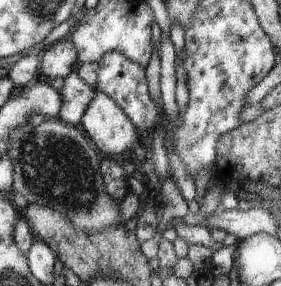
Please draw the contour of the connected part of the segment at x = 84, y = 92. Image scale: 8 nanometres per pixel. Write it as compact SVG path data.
M71 72L65 78L61 90L58 90L61 94L61 112L58 120L65 120L65 124L79 126L84 111L93 100L96 91L79 78L78 72Z

